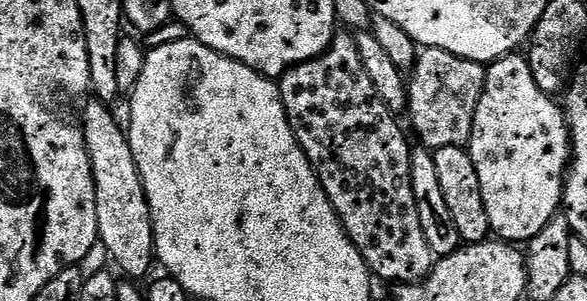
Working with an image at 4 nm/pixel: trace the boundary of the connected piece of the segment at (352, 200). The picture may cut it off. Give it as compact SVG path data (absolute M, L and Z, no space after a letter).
M348 32L333 34L331 44L317 58L291 66L279 78L278 85L290 128L369 271L377 279L385 278L391 284L422 281L432 270L434 255L422 233L418 204L414 204L414 188L410 180L413 147L408 146L403 128L396 123L399 122L397 115L382 104L382 96L378 96L370 75L366 68L362 68L362 56L358 56L355 37Z

